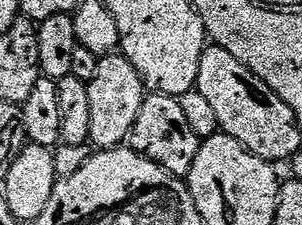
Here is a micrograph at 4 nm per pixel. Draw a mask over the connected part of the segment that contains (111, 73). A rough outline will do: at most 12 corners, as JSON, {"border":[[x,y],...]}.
{"border":[[123,55],[101,57],[90,91],[90,141],[123,146],[144,80]]}

